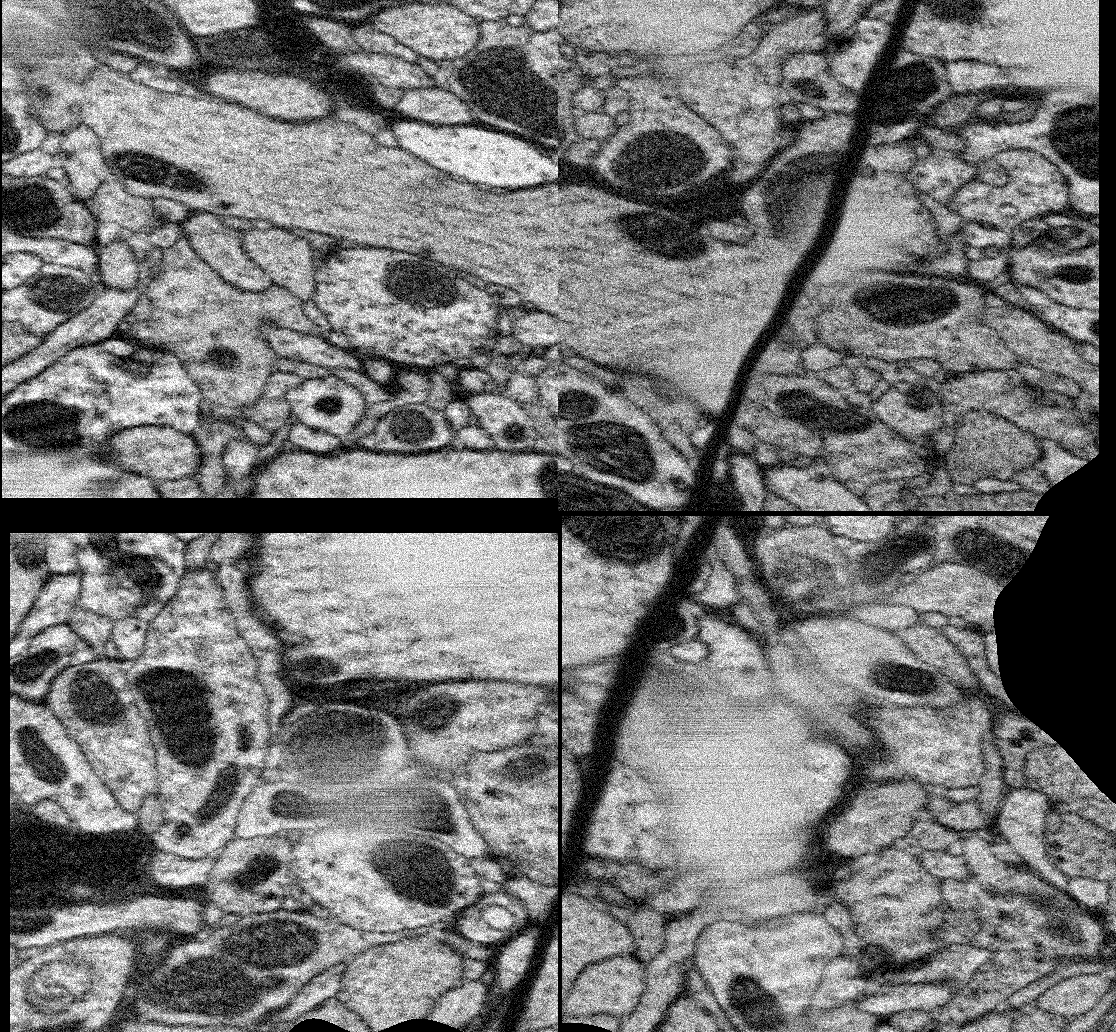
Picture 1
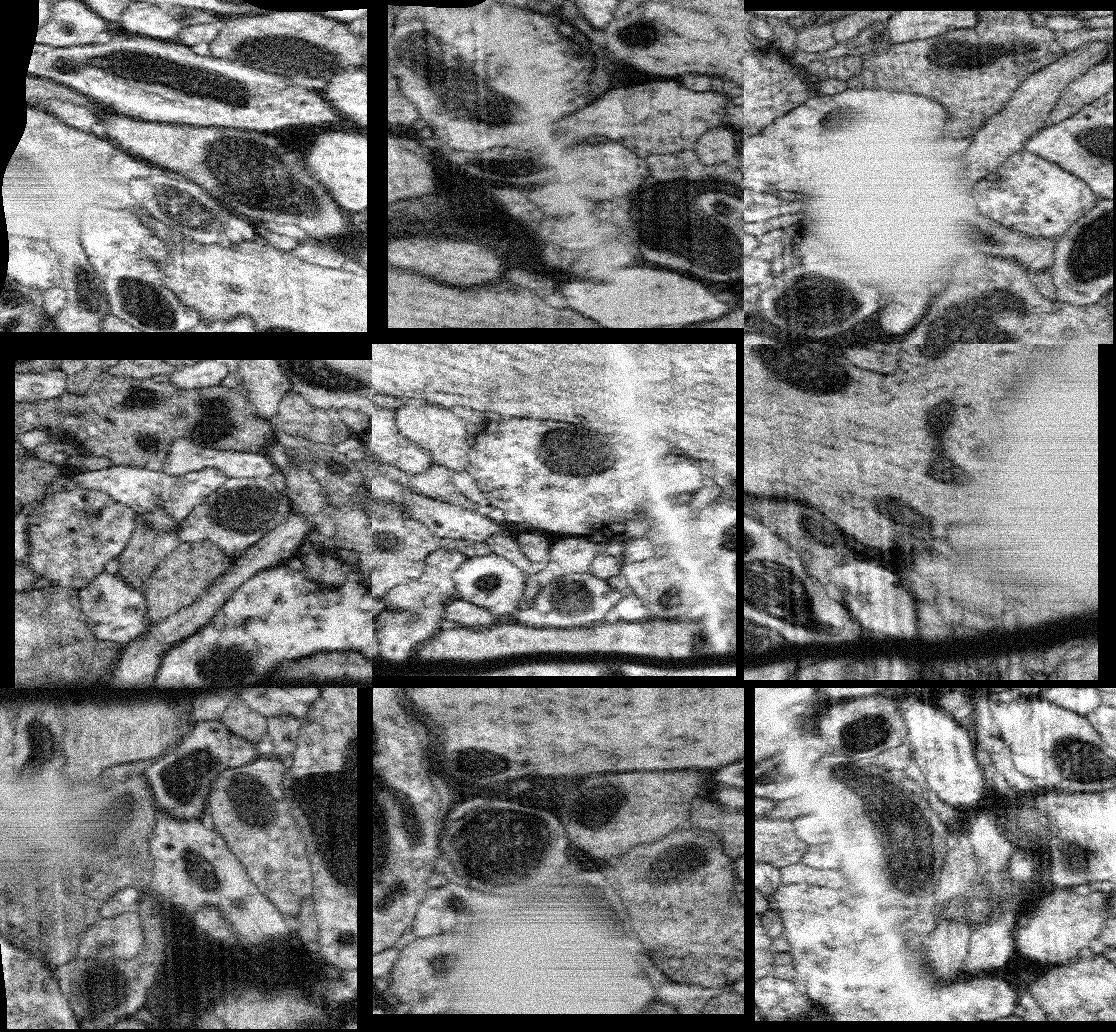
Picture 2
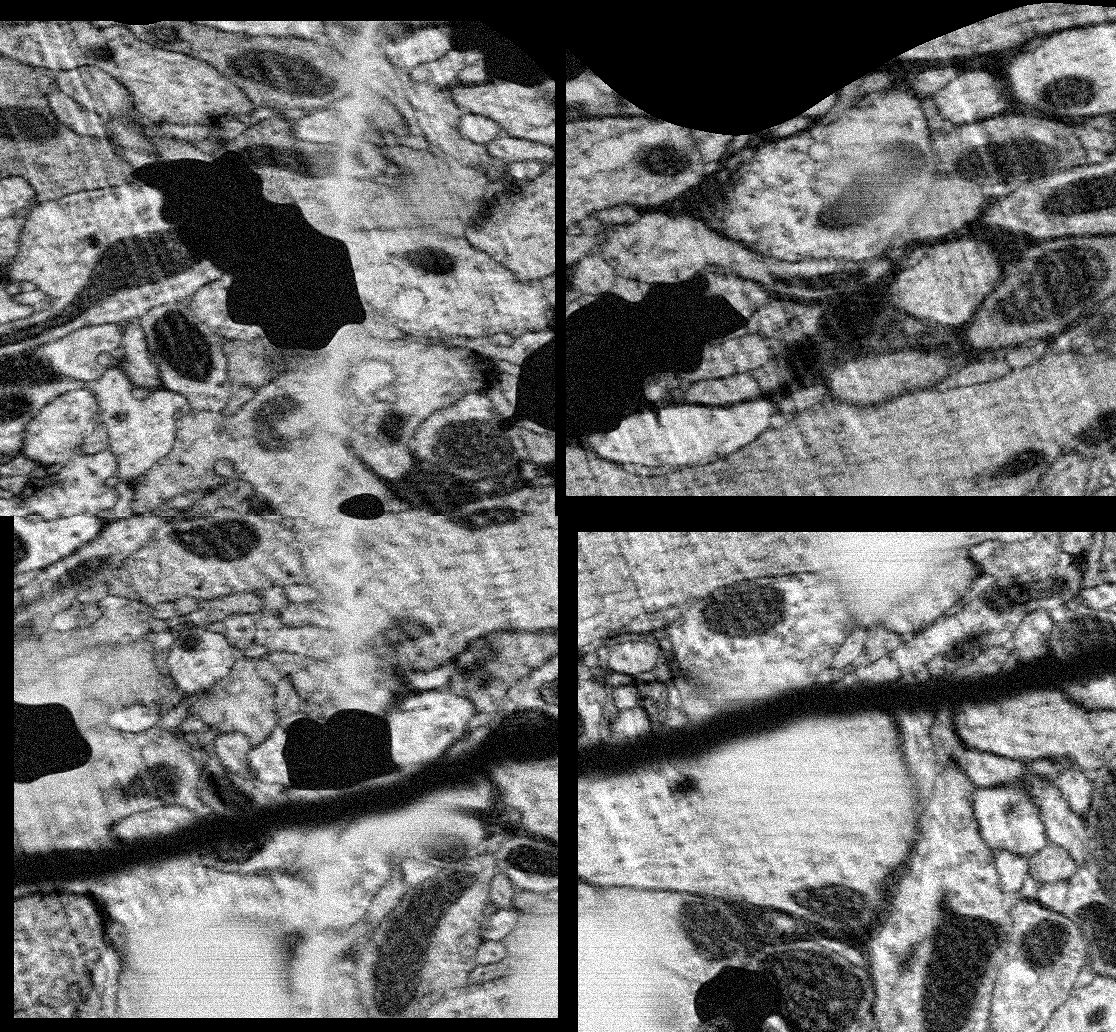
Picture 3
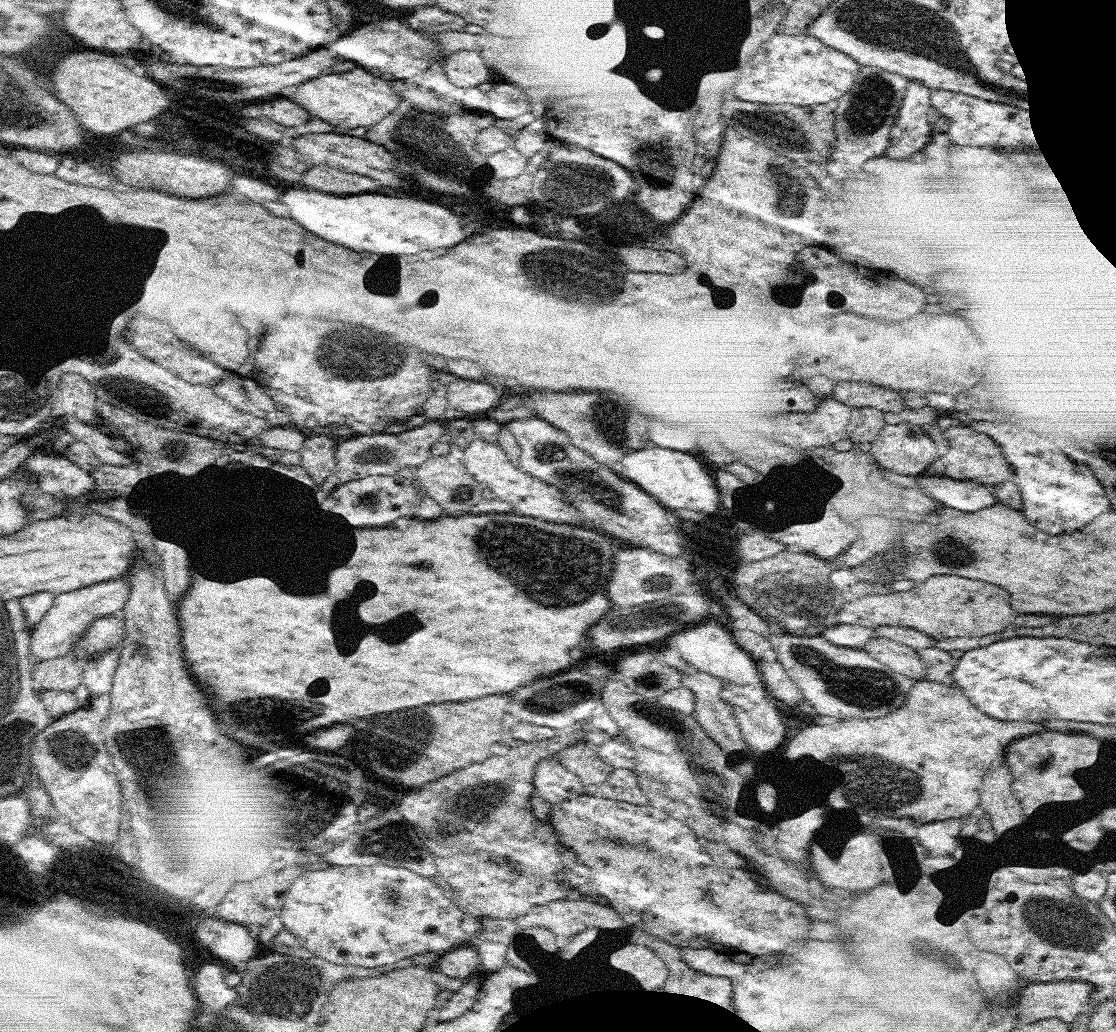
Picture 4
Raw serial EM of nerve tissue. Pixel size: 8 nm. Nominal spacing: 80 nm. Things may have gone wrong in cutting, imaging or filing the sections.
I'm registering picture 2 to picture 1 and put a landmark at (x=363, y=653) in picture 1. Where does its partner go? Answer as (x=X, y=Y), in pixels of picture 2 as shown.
(x=527, y=748)

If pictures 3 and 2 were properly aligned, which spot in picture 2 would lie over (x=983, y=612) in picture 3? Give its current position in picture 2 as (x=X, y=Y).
(x=354, y=482)

